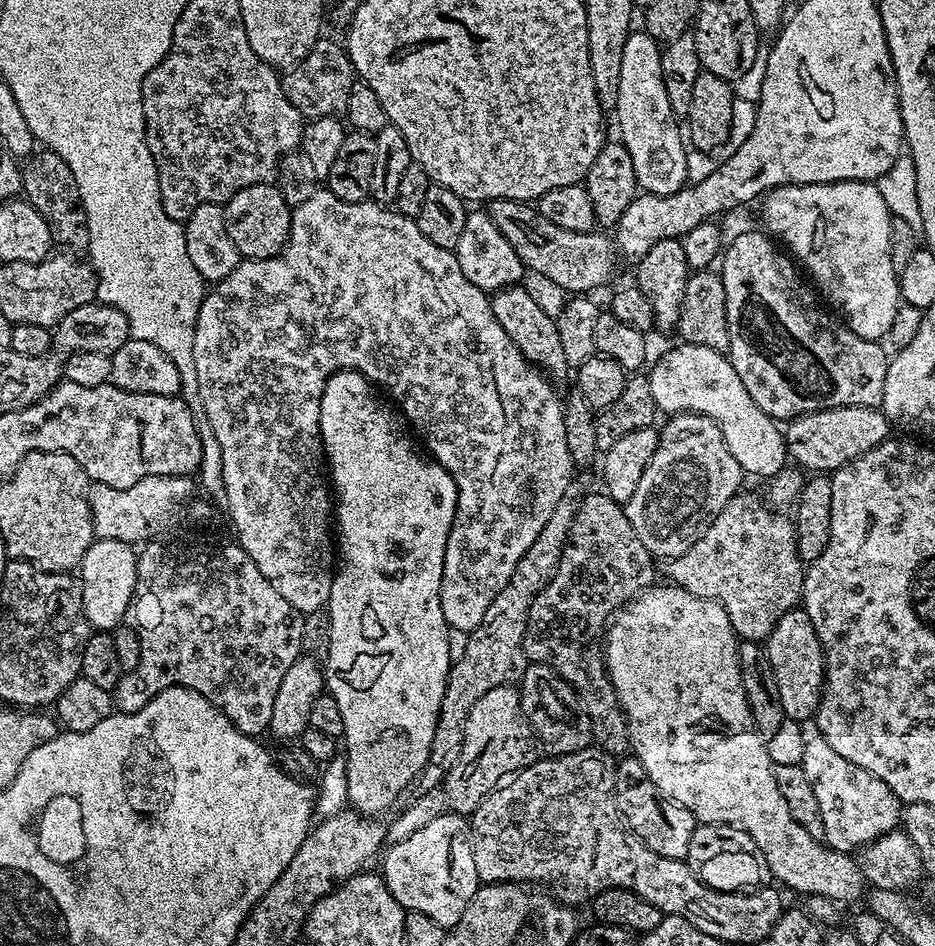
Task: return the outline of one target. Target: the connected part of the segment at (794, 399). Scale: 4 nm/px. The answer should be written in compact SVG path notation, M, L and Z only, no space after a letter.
M747 230L733 235L718 264L722 286L726 290L726 318L730 330L726 355L742 378L747 393L754 398L759 409L777 422L791 422L797 416L818 410L859 404L880 408L884 403L889 353L884 353L877 341L854 334L843 323L835 324L822 309L816 308L817 297L797 265L763 231L760 232Z

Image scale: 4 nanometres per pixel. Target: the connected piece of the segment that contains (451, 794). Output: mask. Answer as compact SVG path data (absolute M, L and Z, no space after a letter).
M511 684L494 686L494 690L482 694L482 698L474 702L464 723L460 751L444 773L442 791L448 803L447 811L471 817L490 793L515 776L521 768L530 767L537 758L538 741L520 709L519 691Z

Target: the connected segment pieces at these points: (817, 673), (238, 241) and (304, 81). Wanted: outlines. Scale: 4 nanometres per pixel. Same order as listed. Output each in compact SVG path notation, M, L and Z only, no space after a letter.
M794 607L778 618L766 641L766 651L785 717L811 721L820 705L820 695L824 693L824 651L814 630L814 622L810 622L803 607Z
M275 183L246 186L223 205L226 234L246 260L274 258L286 246L290 234L292 209Z
M321 38L309 50L306 59L285 72L288 73L283 73L282 83L286 98L290 98L290 102L300 111L305 121L344 116L346 98L354 83L354 73L343 43L335 44L332 40Z

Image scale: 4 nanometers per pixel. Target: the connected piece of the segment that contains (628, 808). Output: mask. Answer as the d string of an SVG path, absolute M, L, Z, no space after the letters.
M625 755L617 763L614 790L616 804L629 832L634 833L647 848L654 850L654 854L662 854L675 860L684 860L687 857L690 834L694 834L698 823L696 816L679 806L665 806L660 791L654 786L654 782L650 782L650 774L642 770L642 762L638 762L636 756Z

